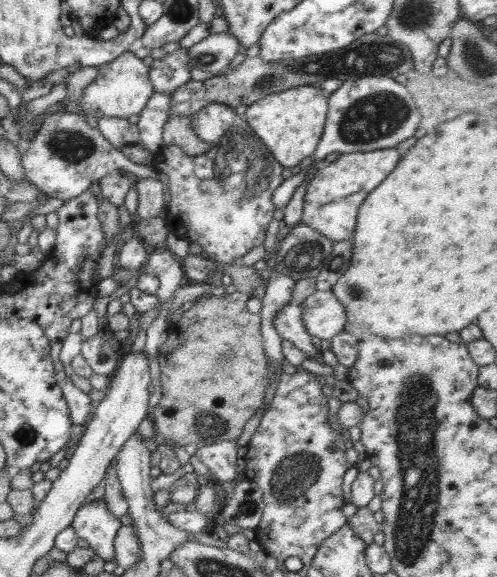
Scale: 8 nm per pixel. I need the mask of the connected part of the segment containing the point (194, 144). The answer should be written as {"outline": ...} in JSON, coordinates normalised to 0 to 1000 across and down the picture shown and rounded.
{"outline":[[[344,199],[336,206],[326,229],[326,244],[330,253],[344,250],[362,253],[380,270],[396,270],[421,255],[390,231],[384,206],[374,201]]]}

